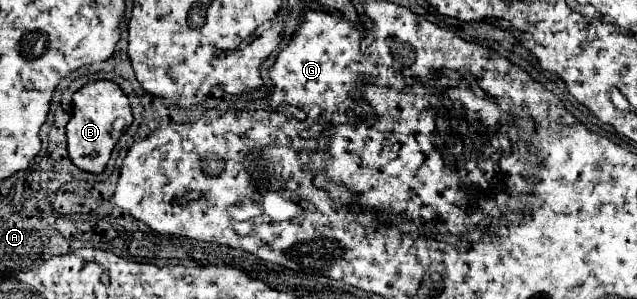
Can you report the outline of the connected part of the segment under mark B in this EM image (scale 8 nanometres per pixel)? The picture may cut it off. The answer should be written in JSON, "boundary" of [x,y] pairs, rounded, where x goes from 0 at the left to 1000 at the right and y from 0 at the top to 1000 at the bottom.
{"boundary":[[[177,271],[137,278],[115,318],[115,378],[105,411],[105,505],[124,565],[140,579],[159,579],[165,565],[174,505],[190,458],[190,438],[177,431],[177,411],[187,391],[193,391],[199,411],[209,405],[203,331]]]}

